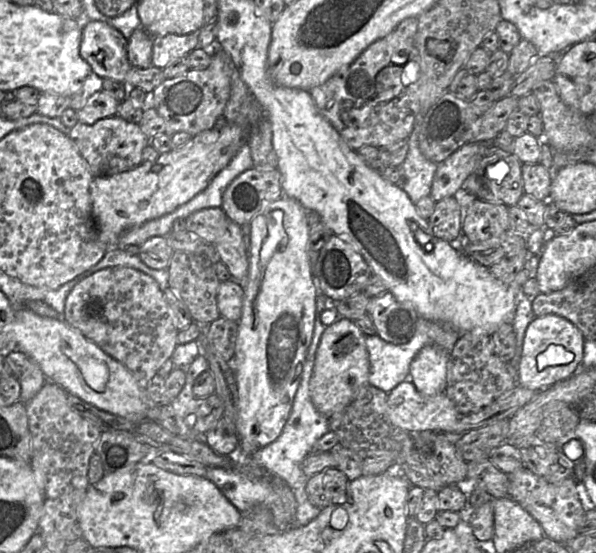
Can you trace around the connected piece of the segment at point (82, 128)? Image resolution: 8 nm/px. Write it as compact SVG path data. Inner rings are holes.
M116 115L102 118L93 124L78 122L71 128L68 136L94 177L110 176L135 168L143 162L142 151L150 140L138 123L126 121Z

